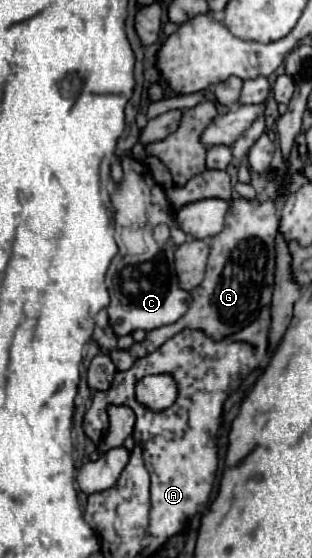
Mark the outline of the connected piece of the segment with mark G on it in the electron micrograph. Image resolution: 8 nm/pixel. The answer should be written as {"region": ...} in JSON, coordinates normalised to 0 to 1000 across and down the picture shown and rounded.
{"region":[[[747,357],[734,382],[721,389],[721,410],[683,425],[663,489],[638,514],[612,522],[619,543],[606,557],[548,582],[503,586],[471,597],[465,611],[426,615],[413,625],[362,625],[356,643],[375,661],[420,661],[420,647],[484,625],[510,625],[522,611],[548,608],[580,590],[644,590],[676,608],[734,604],[766,590],[804,582],[837,554],[869,543],[869,525],[881,511],[881,468],[888,468],[888,364],[881,357],[824,364],[798,357]]]}

